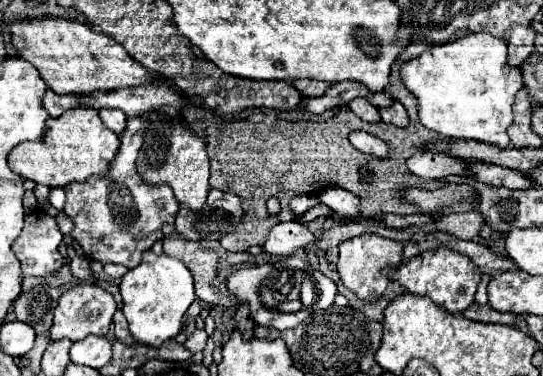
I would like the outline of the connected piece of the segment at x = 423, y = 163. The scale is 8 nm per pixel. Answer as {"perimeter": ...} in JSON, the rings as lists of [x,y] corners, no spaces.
{"perimeter":[[[421,151],[407,159],[407,167],[413,175],[425,177],[425,179],[441,179],[447,175],[463,175],[463,167],[467,167],[467,161],[451,159],[449,155]]]}

